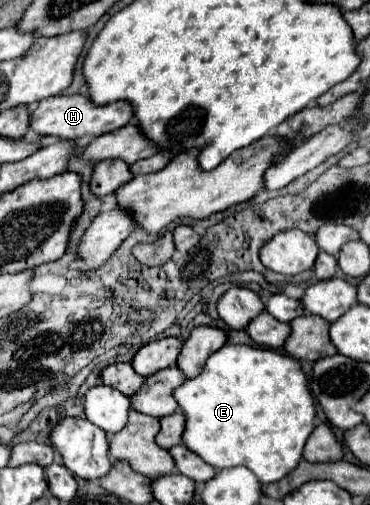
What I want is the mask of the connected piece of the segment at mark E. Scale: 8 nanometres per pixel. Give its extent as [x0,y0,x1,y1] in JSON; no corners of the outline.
[172,344,314,484]

